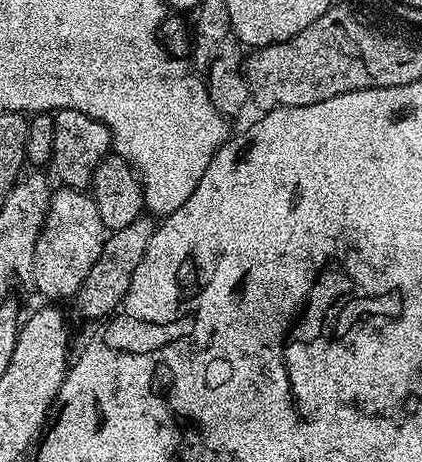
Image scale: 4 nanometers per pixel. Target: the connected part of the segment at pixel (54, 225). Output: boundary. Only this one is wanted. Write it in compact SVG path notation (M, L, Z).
M55 187L34 251L32 277L39 294L47 296L50 302L77 297L84 278L88 278L88 270L92 270L92 266L96 266L96 258L100 258L107 235L108 229L104 222L100 222L100 210L96 210L96 202L89 191Z

